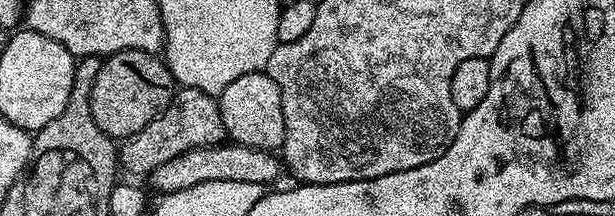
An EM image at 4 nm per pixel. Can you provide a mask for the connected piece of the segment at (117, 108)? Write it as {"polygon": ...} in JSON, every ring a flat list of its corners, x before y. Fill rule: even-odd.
{"polygon":[[137,49,111,53,101,60,98,79,94,79,94,87,90,91,90,111,94,115,94,123,102,127,107,137,133,137,158,114,166,111,177,88,167,64,157,54]]}

